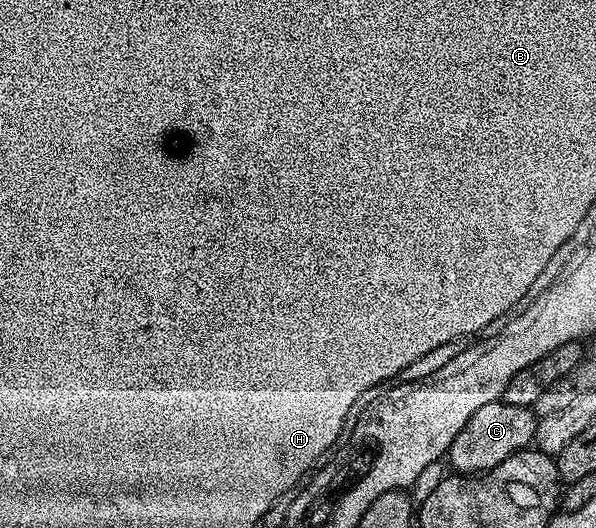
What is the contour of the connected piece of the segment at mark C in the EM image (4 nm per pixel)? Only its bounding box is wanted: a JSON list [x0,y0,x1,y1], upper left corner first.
[446,400,537,476]

